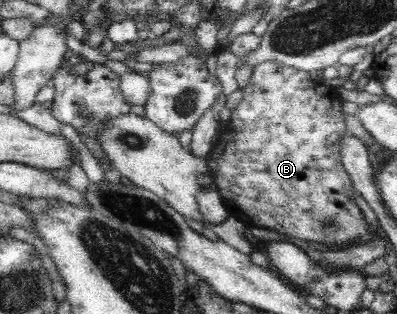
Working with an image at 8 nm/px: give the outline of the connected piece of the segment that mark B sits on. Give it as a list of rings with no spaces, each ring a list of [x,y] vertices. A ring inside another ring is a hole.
[[[265,61],[253,69],[249,83],[243,89],[241,102],[231,111],[231,120],[221,130],[220,137],[215,141],[214,147],[207,157],[209,176],[216,183],[216,187],[220,189],[220,194],[229,216],[234,216],[240,222],[244,222],[248,228],[274,229],[280,235],[290,235],[290,237],[308,239],[308,241],[322,241],[322,243],[330,243],[330,245],[332,243],[334,245],[336,243],[346,243],[346,241],[360,241],[360,244],[364,244],[366,241],[372,240],[372,237],[366,231],[364,215],[357,206],[355,198],[352,197],[355,193],[352,178],[348,176],[344,164],[341,163],[342,139],[348,134],[344,117],[345,113],[342,111],[342,102],[343,100],[336,87],[320,83],[316,78],[310,76],[308,72],[300,71],[297,68],[289,68],[272,61]]]

